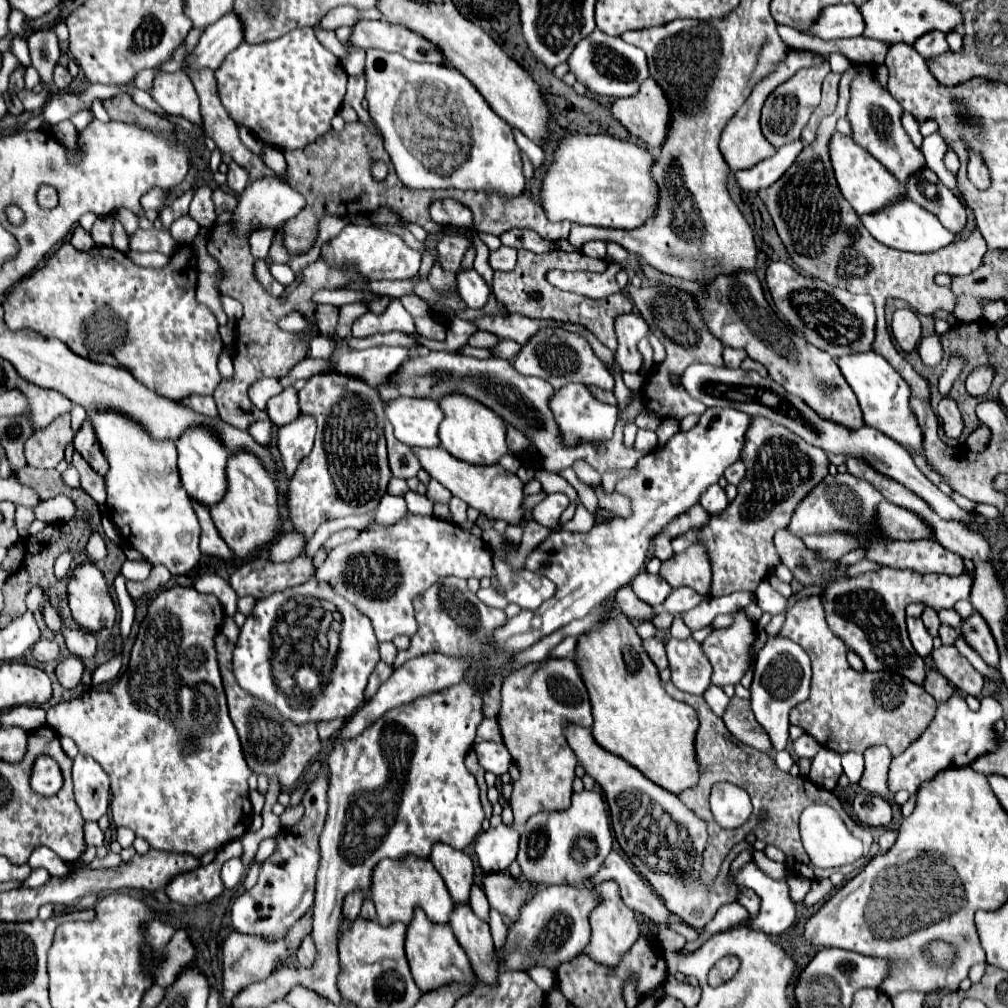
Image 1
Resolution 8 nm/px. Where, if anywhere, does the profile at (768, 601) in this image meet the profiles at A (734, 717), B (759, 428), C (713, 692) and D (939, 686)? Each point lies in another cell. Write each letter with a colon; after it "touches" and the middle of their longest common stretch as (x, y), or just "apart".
A: apart
B: touches (760, 583)
C: apart
D: apart

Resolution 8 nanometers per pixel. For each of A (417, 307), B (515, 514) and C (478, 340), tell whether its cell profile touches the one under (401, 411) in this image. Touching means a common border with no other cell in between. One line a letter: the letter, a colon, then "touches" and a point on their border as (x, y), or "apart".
A: apart
B: touches (426, 447)
C: apart

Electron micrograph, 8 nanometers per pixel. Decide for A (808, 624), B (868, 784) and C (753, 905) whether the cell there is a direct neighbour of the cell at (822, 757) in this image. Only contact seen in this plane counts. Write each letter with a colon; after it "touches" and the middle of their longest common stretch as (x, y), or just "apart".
A: touches (831, 750)
B: apart
C: apart

